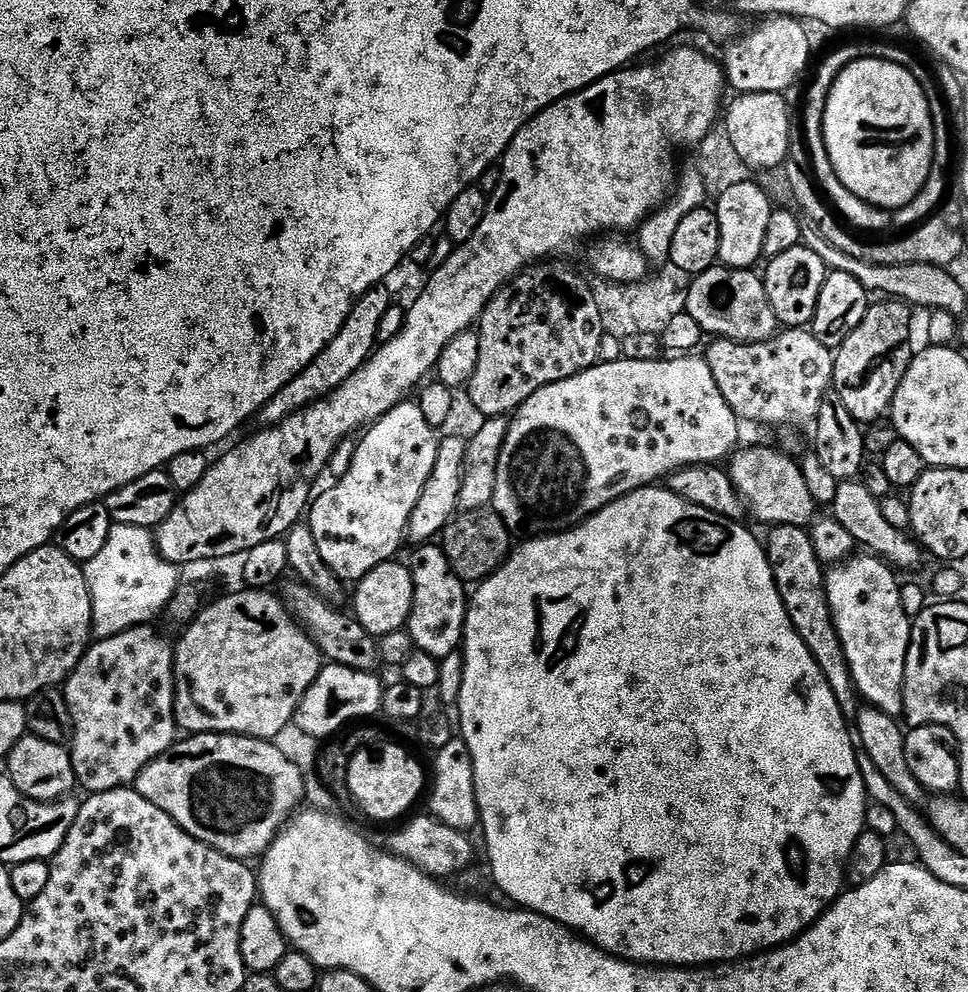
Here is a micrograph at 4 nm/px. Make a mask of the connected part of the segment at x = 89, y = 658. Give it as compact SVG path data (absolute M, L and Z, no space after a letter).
M137 626L128 629L126 632L120 632L117 634L117 636L111 636L105 640L96 640L95 643L89 647L88 651L85 652L83 658L80 659L79 664L76 665L76 669L72 671L71 676L68 677L66 683L63 685L62 691L64 693L64 697L66 698L66 702L68 703L70 714L72 715L72 739L70 741L72 769L76 775L77 785L79 785L81 789L84 787L86 790L85 793L95 794L97 792L109 792L115 788L123 788L125 786L131 785L133 781L135 781L136 777L140 775L140 771L142 771L151 760L156 759L157 756L161 756L163 752L167 752L173 744L177 743L178 735L176 736L176 732L178 733L178 725L176 723L176 714L174 711L174 648L171 643L167 644L167 642L164 641L162 637L160 637L159 634L156 633L154 629L152 629L152 626Z

